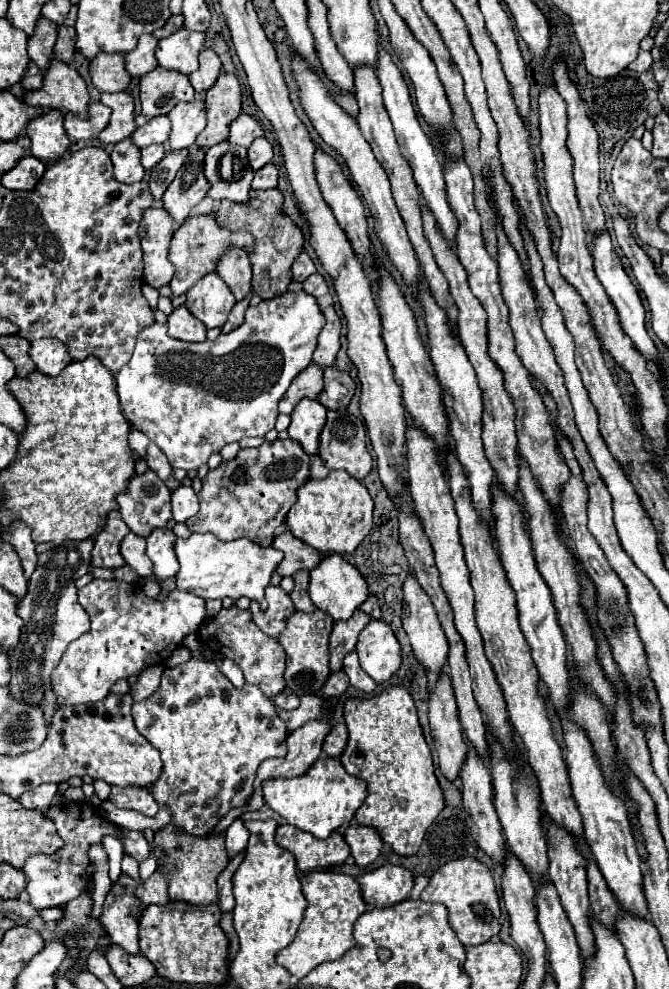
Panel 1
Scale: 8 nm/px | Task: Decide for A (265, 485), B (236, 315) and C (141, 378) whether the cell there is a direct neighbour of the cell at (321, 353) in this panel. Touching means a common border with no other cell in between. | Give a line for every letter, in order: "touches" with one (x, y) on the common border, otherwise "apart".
A: apart
B: apart
C: touches (318, 334)

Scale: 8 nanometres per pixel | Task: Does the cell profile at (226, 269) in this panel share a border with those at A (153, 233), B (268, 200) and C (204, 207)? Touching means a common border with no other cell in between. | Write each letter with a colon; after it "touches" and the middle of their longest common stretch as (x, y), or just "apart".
A: apart
B: touches (251, 271)
C: apart

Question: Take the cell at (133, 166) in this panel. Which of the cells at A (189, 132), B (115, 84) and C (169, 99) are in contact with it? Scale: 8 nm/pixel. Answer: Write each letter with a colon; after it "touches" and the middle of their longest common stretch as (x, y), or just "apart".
A: apart
B: apart
C: apart

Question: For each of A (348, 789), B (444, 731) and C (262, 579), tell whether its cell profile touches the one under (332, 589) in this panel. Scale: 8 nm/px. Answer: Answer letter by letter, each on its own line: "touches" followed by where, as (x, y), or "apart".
A: apart
B: apart
C: apart

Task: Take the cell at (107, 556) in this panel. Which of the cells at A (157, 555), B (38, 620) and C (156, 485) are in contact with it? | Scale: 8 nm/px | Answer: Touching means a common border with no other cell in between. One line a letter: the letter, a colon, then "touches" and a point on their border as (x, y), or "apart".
A: apart
B: touches (90, 553)
C: touches (123, 520)

